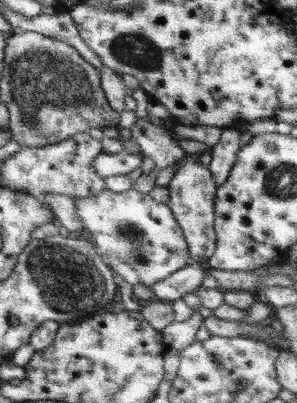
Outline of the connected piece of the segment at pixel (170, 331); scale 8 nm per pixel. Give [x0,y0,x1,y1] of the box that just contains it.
[161,310,203,355]

